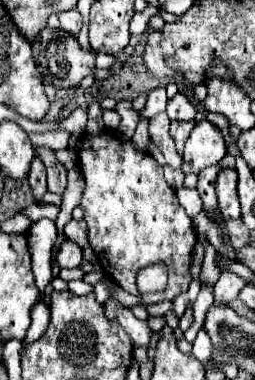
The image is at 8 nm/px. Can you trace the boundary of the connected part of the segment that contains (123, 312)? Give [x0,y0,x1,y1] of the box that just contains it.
[105,301,153,347]

